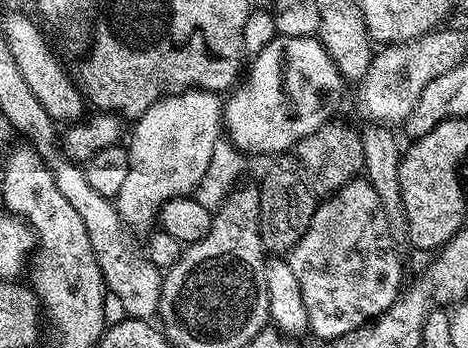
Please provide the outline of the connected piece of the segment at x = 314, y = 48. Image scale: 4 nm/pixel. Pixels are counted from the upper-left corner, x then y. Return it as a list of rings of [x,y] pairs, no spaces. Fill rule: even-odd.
[[[283,35],[272,39],[252,59],[244,76],[245,84],[243,79],[223,103],[223,127],[228,142],[246,156],[273,155],[292,147],[294,150],[302,139],[336,116],[333,114],[341,107],[341,94],[347,83],[325,52],[320,38]]]

